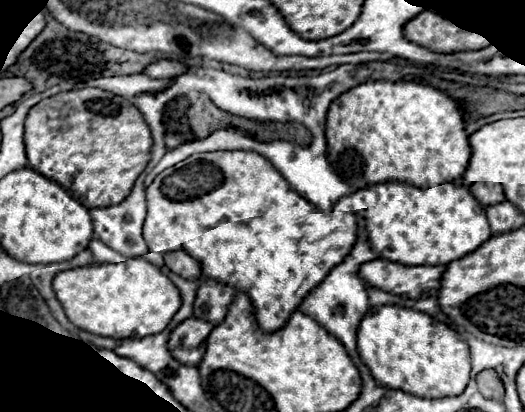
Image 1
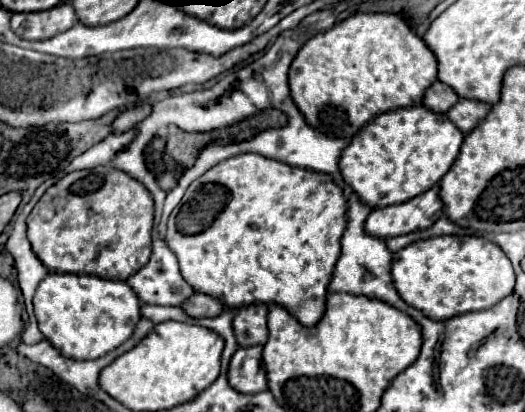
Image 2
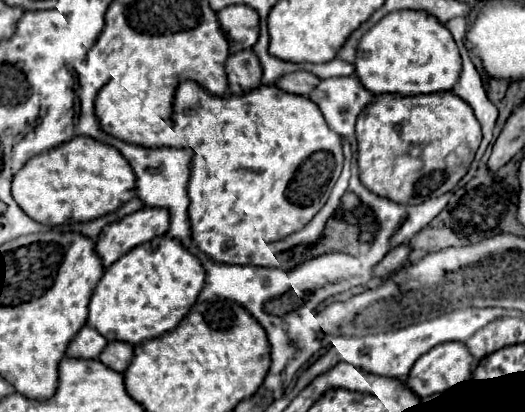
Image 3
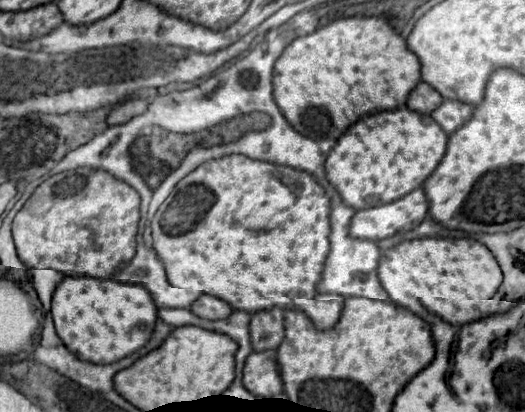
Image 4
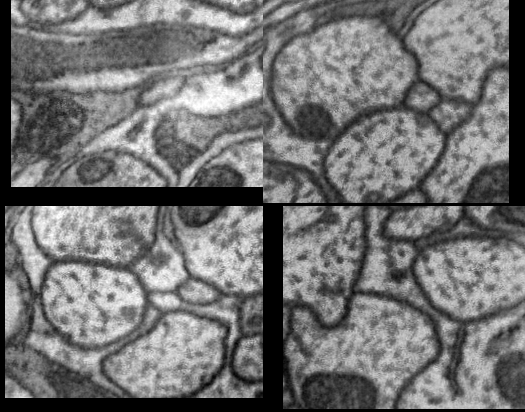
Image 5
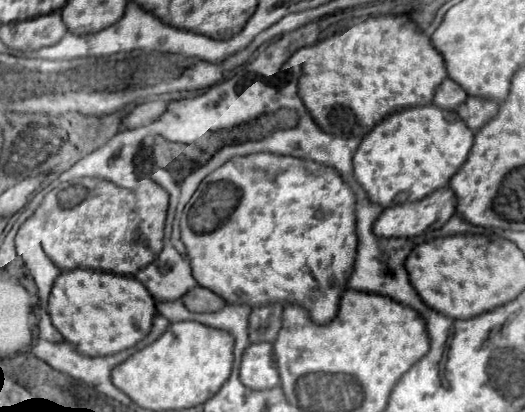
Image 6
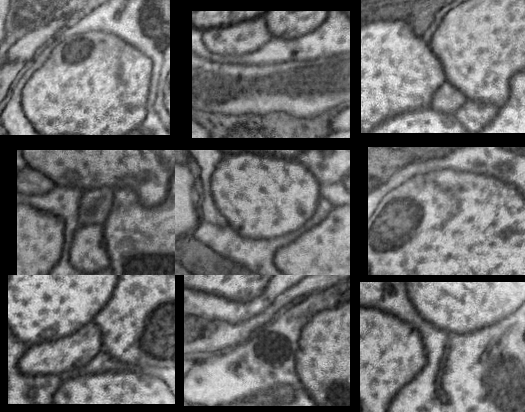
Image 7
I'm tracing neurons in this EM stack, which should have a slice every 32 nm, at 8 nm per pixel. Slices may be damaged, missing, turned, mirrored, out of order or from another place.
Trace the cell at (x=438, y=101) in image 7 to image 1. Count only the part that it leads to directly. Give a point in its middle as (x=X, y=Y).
(x=486, y=190)

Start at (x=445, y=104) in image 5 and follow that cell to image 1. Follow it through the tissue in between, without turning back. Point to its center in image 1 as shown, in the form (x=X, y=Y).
(x=503, y=218)

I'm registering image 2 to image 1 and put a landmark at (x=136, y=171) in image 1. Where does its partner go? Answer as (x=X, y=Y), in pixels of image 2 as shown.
(x=148, y=224)

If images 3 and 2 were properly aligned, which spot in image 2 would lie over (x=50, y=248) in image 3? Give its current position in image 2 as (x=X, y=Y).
(x=487, y=216)

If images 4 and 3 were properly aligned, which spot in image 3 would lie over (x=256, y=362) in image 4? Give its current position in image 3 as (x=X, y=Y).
(x=247, y=36)

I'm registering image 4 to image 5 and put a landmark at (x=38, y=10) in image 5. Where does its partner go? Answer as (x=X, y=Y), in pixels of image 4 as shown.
(x=12, y=28)

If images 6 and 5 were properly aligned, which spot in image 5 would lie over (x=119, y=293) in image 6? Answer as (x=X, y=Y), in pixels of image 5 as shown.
(x=111, y=285)

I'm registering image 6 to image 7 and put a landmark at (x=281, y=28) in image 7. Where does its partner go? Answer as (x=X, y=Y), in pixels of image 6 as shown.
(x=77, y=24)

